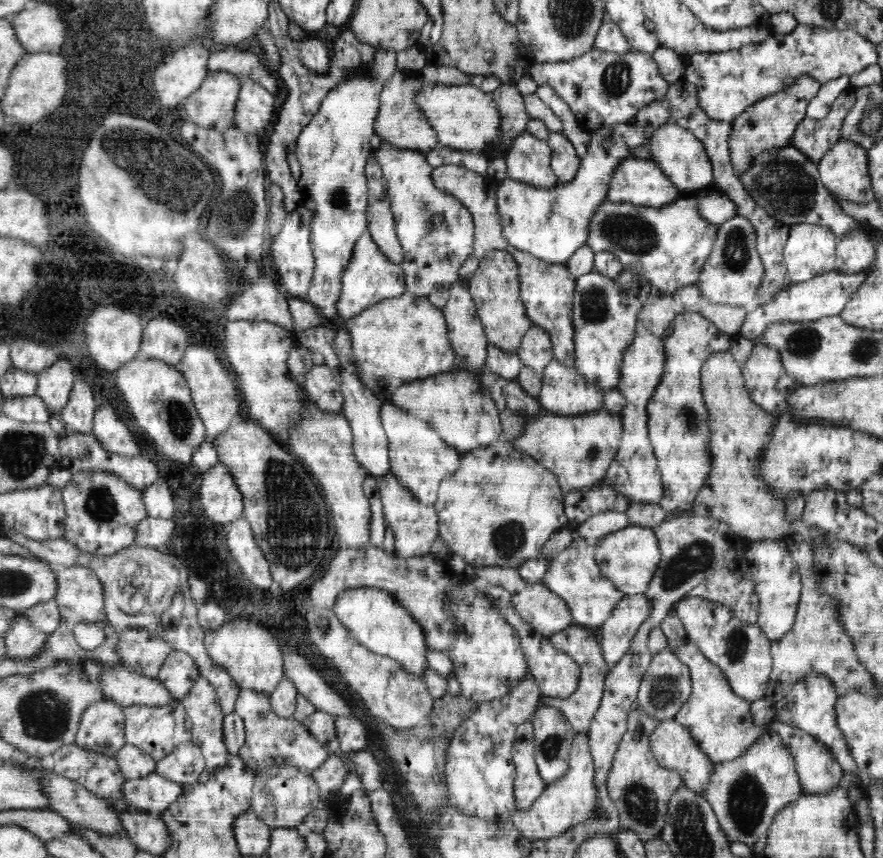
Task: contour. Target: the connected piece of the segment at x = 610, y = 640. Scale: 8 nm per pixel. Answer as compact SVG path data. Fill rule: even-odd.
M645 594L624 595L606 622L597 629L603 657L610 664L616 664L629 650L639 626L651 615L651 600Z

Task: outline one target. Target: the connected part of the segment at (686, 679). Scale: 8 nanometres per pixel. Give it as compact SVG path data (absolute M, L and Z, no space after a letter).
M670 650L660 651L654 655L650 666L643 676L641 687L637 694L637 701L643 712L656 721L675 719L682 706L688 702L692 694L690 669Z

